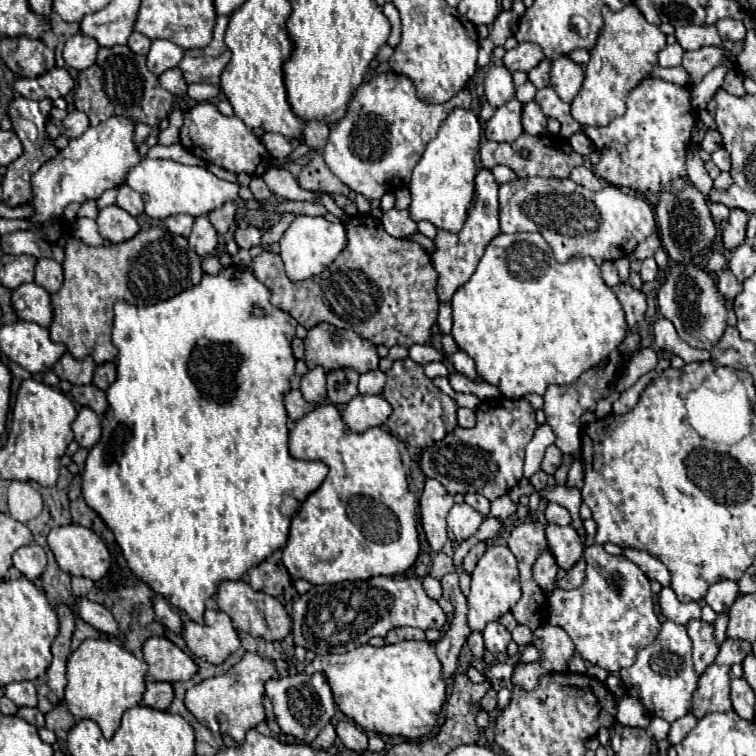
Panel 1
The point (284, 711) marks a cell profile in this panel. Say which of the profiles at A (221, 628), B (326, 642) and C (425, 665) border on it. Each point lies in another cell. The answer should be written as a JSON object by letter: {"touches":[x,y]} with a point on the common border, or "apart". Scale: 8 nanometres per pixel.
{"A":"apart","B":"apart","C":{"touches":[324,678]}}

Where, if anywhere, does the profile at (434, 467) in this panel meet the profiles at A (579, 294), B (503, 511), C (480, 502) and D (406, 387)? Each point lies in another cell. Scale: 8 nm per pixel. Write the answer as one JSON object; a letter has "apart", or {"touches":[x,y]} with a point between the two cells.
{"A":{"touches":[512,398]},"B":{"touches":[498,497]},"C":{"touches":[478,494]},"D":{"touches":[438,440]}}

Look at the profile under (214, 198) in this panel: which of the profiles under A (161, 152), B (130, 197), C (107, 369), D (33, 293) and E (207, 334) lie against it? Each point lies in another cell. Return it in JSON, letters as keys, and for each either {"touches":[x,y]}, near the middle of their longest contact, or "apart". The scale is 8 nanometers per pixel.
{"A":{"touches":[177,162]},"B":{"touches":[137,192]},"C":"apart","D":"apart","E":"apart"}

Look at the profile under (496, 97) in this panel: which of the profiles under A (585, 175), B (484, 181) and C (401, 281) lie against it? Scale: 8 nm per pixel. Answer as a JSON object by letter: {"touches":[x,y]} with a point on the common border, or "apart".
{"A":"apart","B":"apart","C":"apart"}

